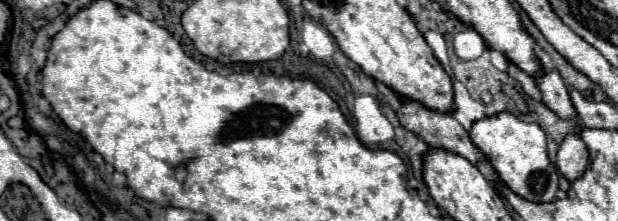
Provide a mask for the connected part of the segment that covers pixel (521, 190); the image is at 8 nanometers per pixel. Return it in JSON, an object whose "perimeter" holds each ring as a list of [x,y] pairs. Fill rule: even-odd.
{"perimeter":[[[510,112],[482,118],[470,128],[474,146],[490,160],[500,180],[518,196],[530,202],[552,202],[558,192],[558,170],[546,154],[546,136],[538,124],[522,122]]]}

